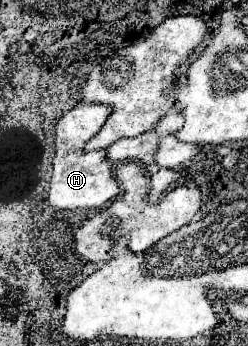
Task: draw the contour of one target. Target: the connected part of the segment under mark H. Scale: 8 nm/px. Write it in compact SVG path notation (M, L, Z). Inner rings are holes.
M78 103L56 123L56 155L54 155L54 171L50 179L48 201L62 207L80 205L80 207L100 207L108 203L106 189L112 191L114 197L120 197L120 185L114 179L114 165L108 161L106 151L86 153L84 145L106 123L106 117L112 113L110 105L102 103Z

